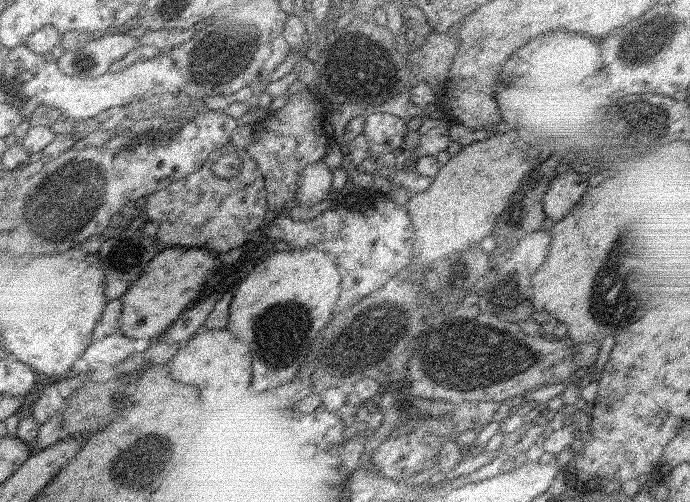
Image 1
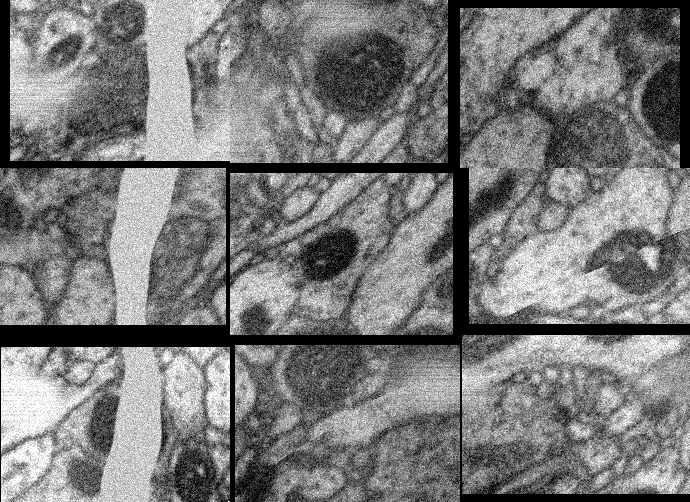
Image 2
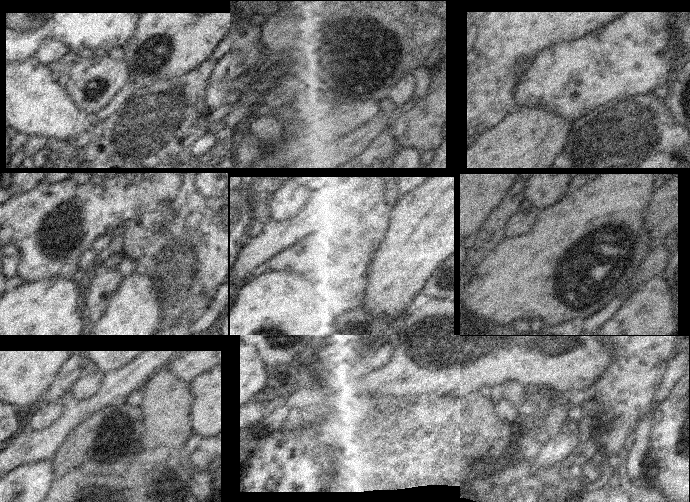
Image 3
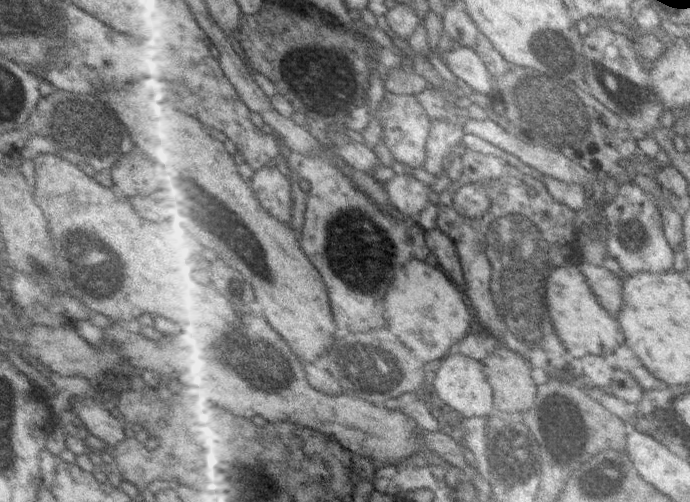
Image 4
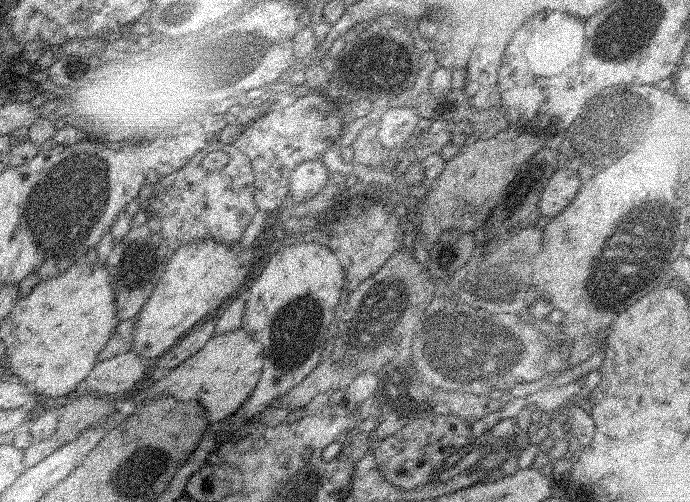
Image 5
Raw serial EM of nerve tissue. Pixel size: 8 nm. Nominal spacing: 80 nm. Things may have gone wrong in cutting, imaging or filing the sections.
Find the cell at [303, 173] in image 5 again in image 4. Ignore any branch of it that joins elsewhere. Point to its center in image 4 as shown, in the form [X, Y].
[406, 195]

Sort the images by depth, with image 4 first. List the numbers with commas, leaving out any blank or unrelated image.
4, 2, 3, 1, 5

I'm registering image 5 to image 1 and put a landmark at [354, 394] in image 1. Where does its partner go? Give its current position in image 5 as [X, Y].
[354, 391]

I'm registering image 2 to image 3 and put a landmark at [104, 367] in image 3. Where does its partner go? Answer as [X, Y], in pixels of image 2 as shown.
[94, 355]

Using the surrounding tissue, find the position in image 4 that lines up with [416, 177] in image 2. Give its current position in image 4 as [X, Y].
[276, 174]

